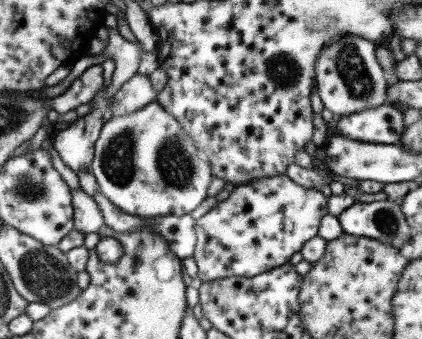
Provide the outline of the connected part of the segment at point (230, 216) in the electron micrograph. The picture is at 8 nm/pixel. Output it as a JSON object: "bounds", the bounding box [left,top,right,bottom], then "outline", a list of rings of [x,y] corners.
{"bounds":[192,174,328,282],"outline":[[[286,174],[256,177],[247,184],[236,186],[226,200],[217,202],[215,207],[196,220],[196,245],[192,256],[198,266],[201,282],[227,277],[251,278],[289,263],[291,256],[299,252],[305,242],[318,235],[321,219],[327,213],[328,196],[320,190],[300,186]]]}

